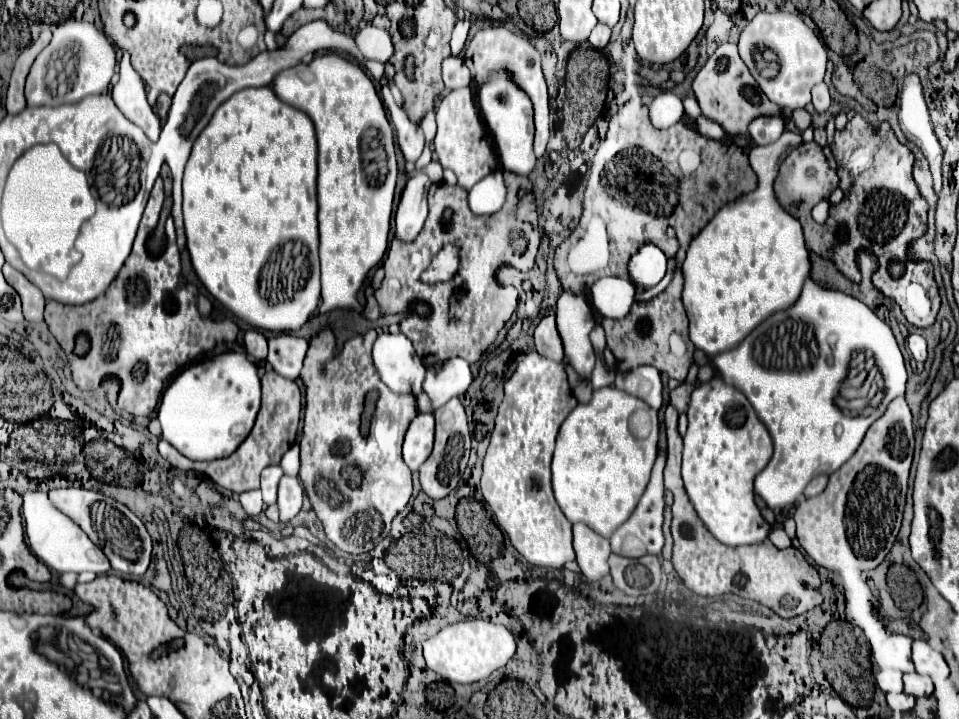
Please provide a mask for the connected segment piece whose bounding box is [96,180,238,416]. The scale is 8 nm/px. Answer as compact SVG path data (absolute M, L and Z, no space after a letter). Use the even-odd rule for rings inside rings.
M158 180L158 186L152 190L150 200L146 204L146 210L144 210L144 216L142 216L142 222L140 222L140 228L138 228L138 234L134 240L132 254L126 258L122 270L118 272L116 280L110 284L106 294L96 300L96 304L102 306L104 316L108 320L112 320L110 324L116 324L116 330L120 336L120 346L116 352L116 378L120 380L118 406L134 416L148 416L156 408L168 380L176 372L184 370L200 354L214 350L216 346L224 344L224 342L234 342L236 334L238 334L238 326L234 322L230 322L230 326L228 324L224 326L212 318L204 318L198 312L198 304L196 304L198 288L188 282L184 284L180 280L180 252L178 252L178 244L176 244L174 220L166 218L164 222L160 222L162 202L164 202L164 192L162 192L160 180ZM170 296L174 298L172 312L170 312L170 308L166 308L166 302Z

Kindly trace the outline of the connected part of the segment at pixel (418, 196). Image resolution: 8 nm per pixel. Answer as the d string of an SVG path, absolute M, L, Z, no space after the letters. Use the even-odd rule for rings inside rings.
M414 176L406 182L406 188L402 192L400 204L394 214L396 222L396 238L402 242L412 242L428 216L428 188L430 188L430 178L426 176Z

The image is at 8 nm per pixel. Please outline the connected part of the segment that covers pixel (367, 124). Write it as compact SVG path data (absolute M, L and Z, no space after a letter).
M336 54L316 56L310 64L298 64L296 68L288 68L288 70L280 72L280 76L276 76L276 80L274 80L274 92L282 102L306 112L316 126L317 200L320 204L318 222L320 222L320 264L322 264L320 312L326 314L334 308L360 308L358 300L356 300L356 292L363 287L370 268L374 268L382 260L384 252L387 252L389 247L390 216L393 213L396 188L396 184L392 184L390 194L386 194L384 184L373 189L370 184L364 184L364 170L360 168L360 136L364 134L364 130L380 128L384 134L388 134L388 138L392 136L392 126L386 120L382 100L378 98L372 80L364 74L362 68Z

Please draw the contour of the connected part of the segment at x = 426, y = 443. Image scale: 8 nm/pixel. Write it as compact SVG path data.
M420 412L404 438L404 462L412 470L412 480L414 480L414 496L420 492L418 484L418 468L426 462L426 458L432 452L434 444L434 414L424 414Z

